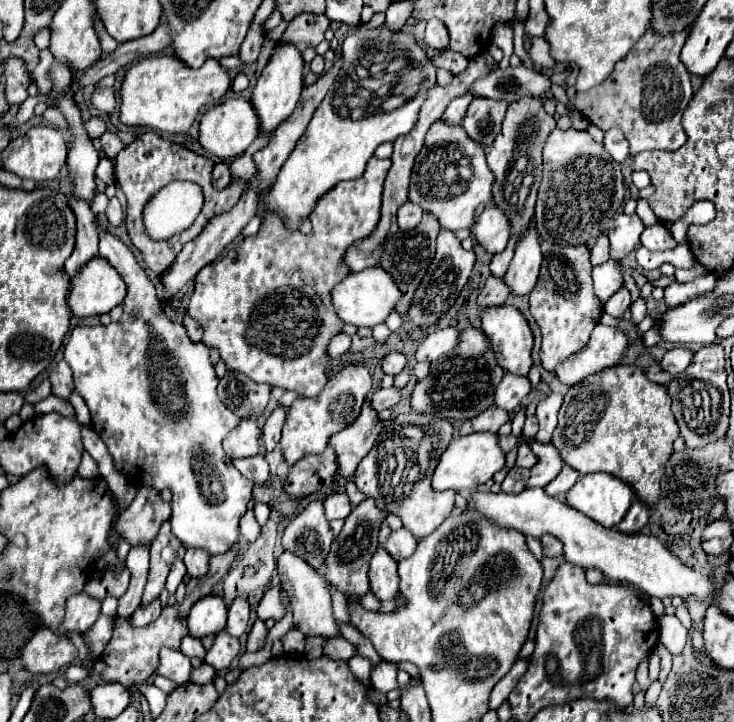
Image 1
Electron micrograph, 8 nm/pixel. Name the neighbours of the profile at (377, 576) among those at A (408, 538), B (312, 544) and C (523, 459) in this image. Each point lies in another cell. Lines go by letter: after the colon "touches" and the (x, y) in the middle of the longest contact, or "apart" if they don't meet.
A: touches (389, 553)
B: apart
C: apart

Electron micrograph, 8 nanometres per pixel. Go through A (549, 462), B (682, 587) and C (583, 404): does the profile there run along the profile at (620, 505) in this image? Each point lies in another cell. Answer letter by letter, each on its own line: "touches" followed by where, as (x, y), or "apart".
A: apart
B: touches (589, 517)
C: touches (616, 478)

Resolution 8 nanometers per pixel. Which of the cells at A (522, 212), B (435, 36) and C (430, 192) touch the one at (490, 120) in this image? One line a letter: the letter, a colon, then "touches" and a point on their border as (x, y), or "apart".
A: touches (500, 127)
B: apart
C: touches (470, 137)

